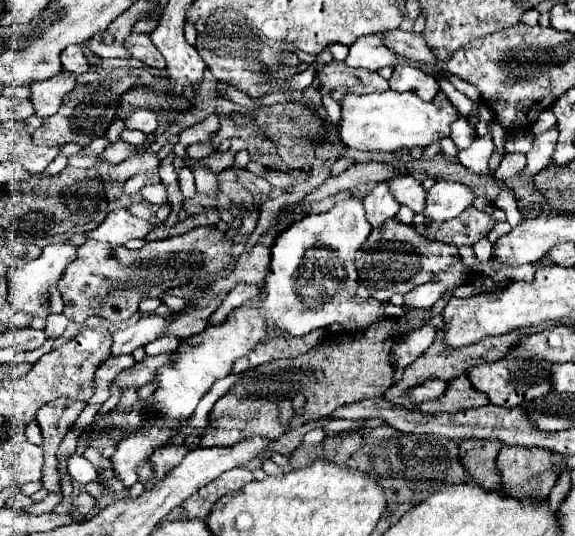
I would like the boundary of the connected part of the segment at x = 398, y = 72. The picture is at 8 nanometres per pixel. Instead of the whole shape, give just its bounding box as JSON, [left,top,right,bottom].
[390,62,440,102]

